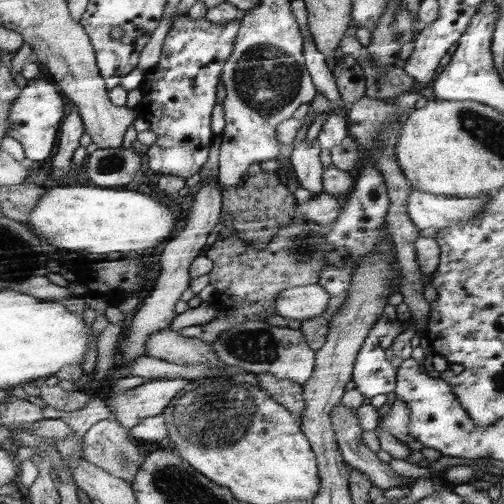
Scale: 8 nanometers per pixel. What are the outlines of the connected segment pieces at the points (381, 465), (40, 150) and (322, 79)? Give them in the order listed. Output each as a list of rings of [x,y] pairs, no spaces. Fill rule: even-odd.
[[[342,402],[330,412],[333,429],[336,433],[337,444],[340,446],[344,461],[351,467],[364,471],[376,486],[384,491],[394,486],[402,486],[409,483],[411,486],[416,479],[403,477],[397,474],[389,462],[384,462],[372,452],[361,437],[363,433],[355,410],[348,408]]]
[[[39,73],[36,79],[28,80],[28,84],[21,89],[18,98],[13,103],[8,136],[22,144],[22,148],[25,149],[27,163],[50,158],[52,150],[58,142],[58,130],[61,130],[60,122],[64,122],[64,98],[58,92],[58,88],[54,84],[50,84],[44,74]]]
[[[312,39],[305,40],[304,55],[306,57],[306,68],[309,69],[319,92],[326,96],[332,107],[345,105],[341,99],[335,76],[326,65],[327,56],[317,49]]]

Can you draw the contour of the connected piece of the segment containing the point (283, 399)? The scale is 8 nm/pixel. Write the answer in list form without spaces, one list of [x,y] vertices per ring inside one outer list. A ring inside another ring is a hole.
[[[269,372],[255,374],[257,386],[264,389],[274,400],[279,401],[289,412],[298,415],[301,420],[302,413],[306,409],[306,401],[303,395],[303,386],[286,378],[276,378]]]

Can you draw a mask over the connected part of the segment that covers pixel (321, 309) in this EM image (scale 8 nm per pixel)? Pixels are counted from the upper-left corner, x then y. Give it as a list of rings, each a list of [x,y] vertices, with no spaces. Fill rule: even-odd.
[[[322,285],[298,286],[281,292],[275,301],[275,307],[283,323],[292,319],[303,321],[327,315],[330,300],[330,292]]]

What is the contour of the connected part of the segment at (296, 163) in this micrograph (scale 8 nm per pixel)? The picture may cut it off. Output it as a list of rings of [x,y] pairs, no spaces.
[[[302,140],[293,148],[290,162],[299,184],[312,192],[312,196],[318,196],[324,192],[323,188],[323,165],[320,162],[321,146],[316,140],[306,142]]]

